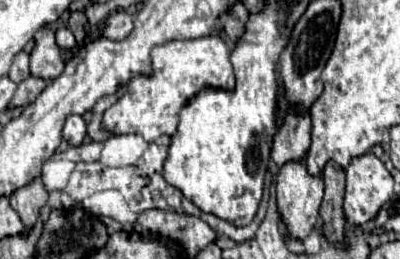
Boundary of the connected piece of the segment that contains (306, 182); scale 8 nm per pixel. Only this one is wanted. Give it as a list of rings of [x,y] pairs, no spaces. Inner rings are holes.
[[[289,162],[281,166],[277,174],[277,208],[283,224],[283,234],[295,240],[305,240],[319,220],[319,206],[323,200],[323,178],[315,178],[307,172],[305,162]]]

